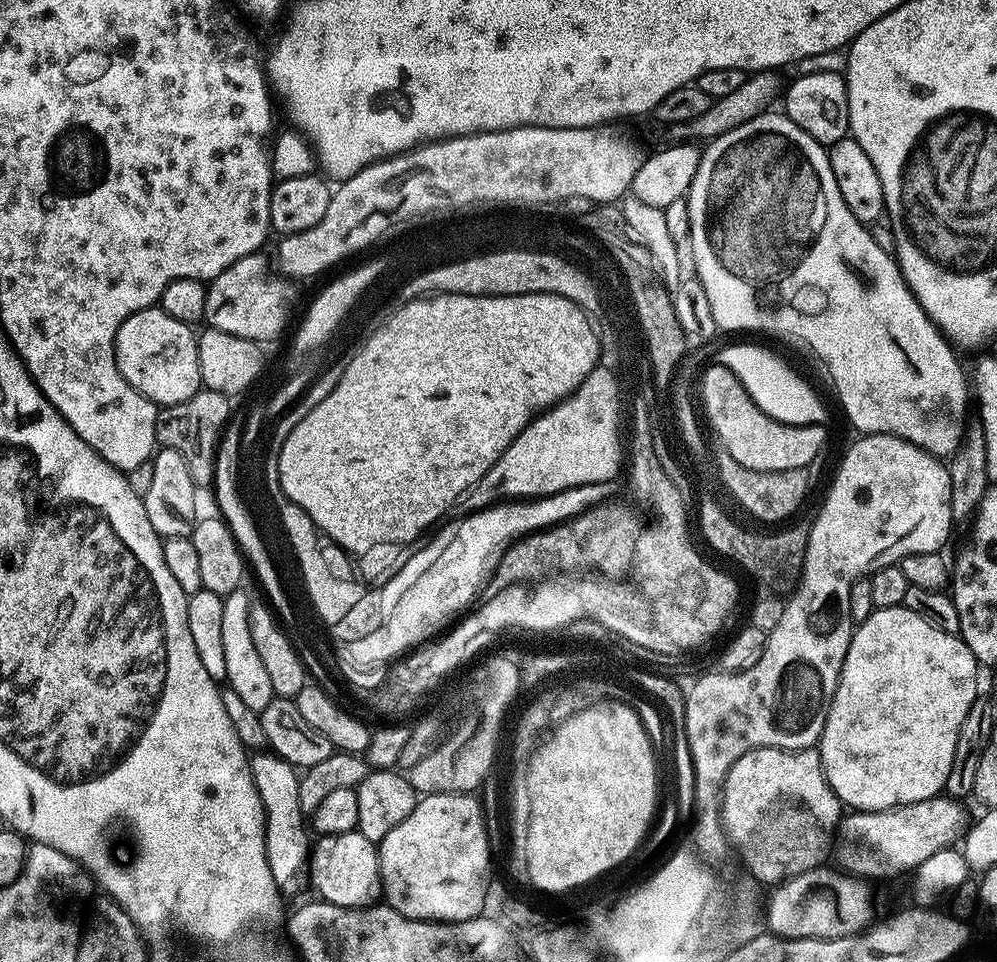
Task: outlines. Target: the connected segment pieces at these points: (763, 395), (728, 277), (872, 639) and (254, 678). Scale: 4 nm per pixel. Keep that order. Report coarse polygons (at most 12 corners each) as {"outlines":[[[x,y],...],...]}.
{"outlines":[[[724,347],[755,404],[786,425],[825,425],[815,390],[772,351]],[[825,145],[712,184],[717,329],[824,359],[857,433],[961,451],[970,380]],[[859,621],[818,745],[861,811],[935,800],[978,697],[957,633]],[[253,597],[222,602],[227,687],[257,714],[274,698],[254,646]]]}

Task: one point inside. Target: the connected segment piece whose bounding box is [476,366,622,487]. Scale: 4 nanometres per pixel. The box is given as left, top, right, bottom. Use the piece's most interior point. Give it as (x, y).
(572, 441)

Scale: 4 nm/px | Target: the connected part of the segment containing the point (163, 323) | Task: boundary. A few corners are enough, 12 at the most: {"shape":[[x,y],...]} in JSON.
{"shape":[[158,306],[116,335],[122,378],[157,406],[202,388],[197,333]]}

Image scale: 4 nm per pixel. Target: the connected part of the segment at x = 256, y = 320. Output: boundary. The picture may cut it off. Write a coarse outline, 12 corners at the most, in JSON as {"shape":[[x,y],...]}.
{"shape":[[254,254],[207,285],[203,323],[265,342],[288,324]]}

